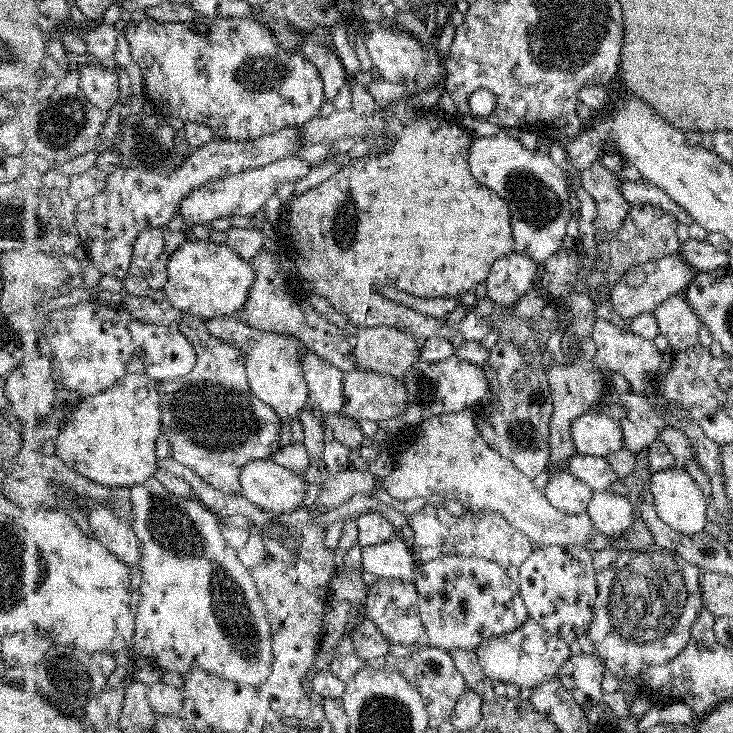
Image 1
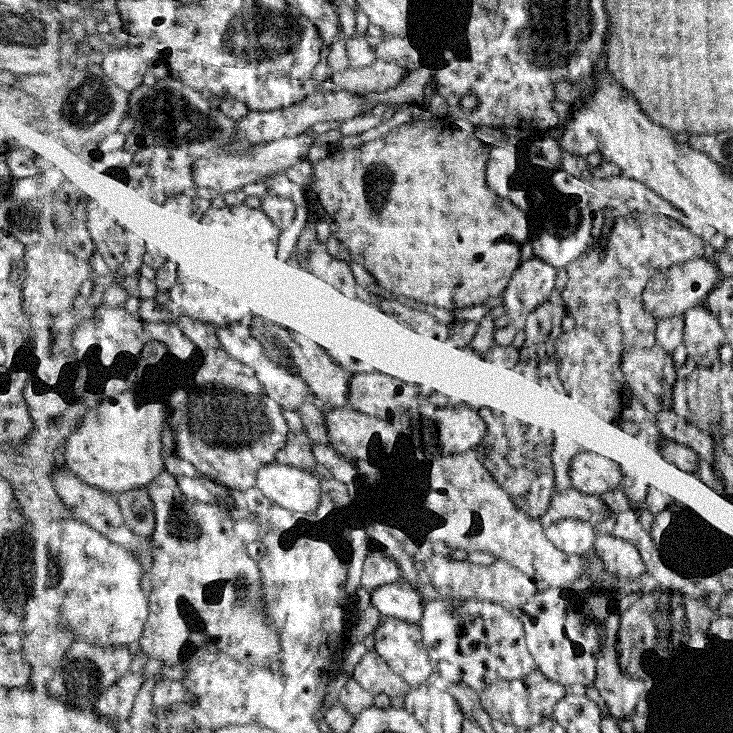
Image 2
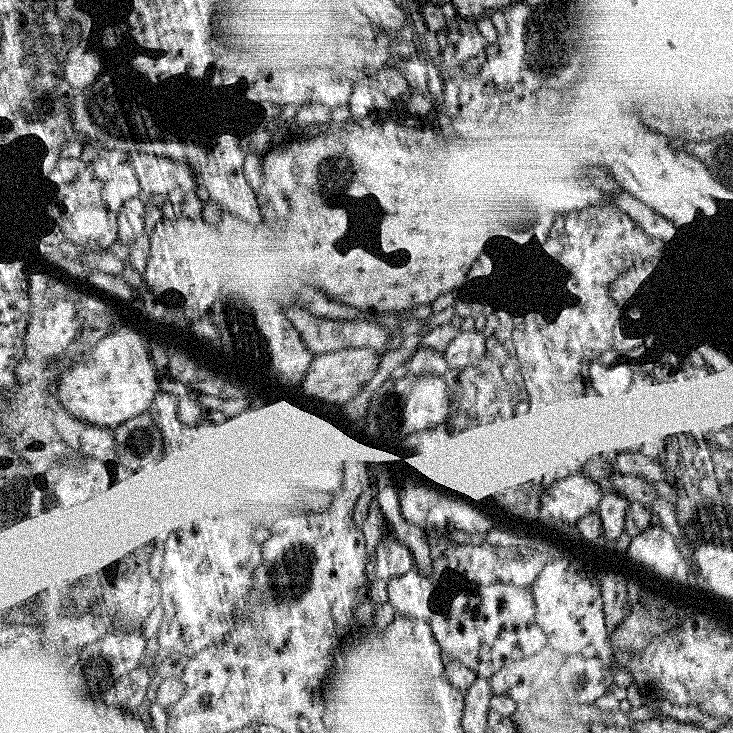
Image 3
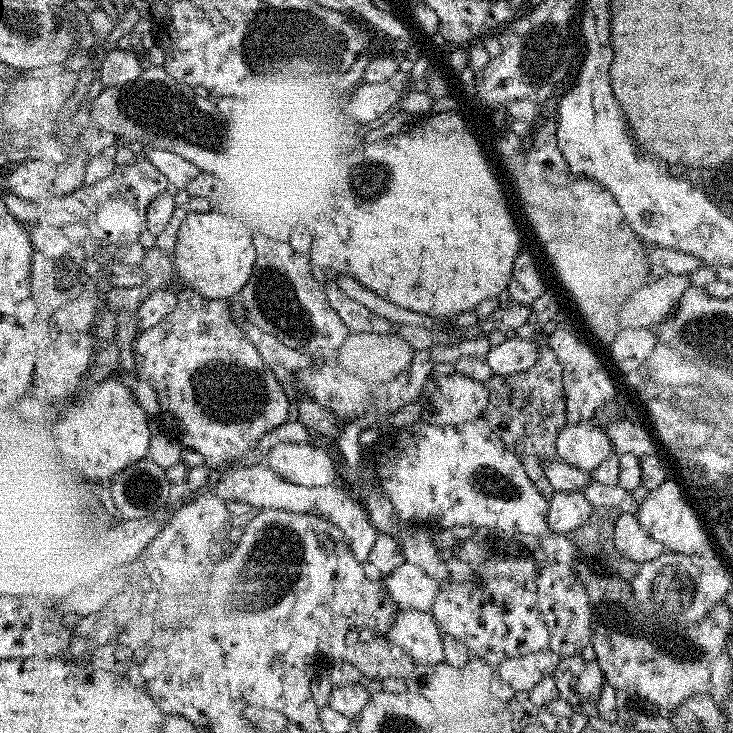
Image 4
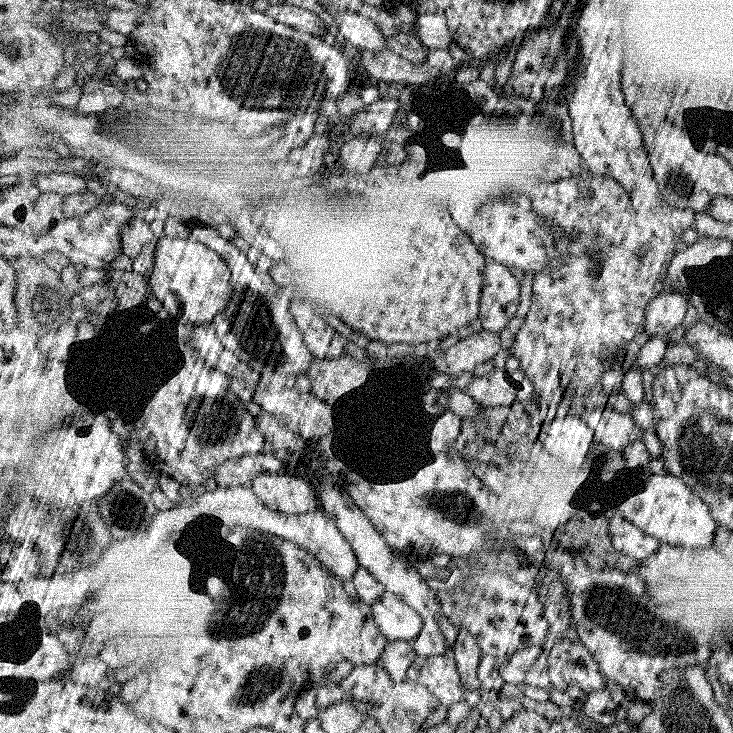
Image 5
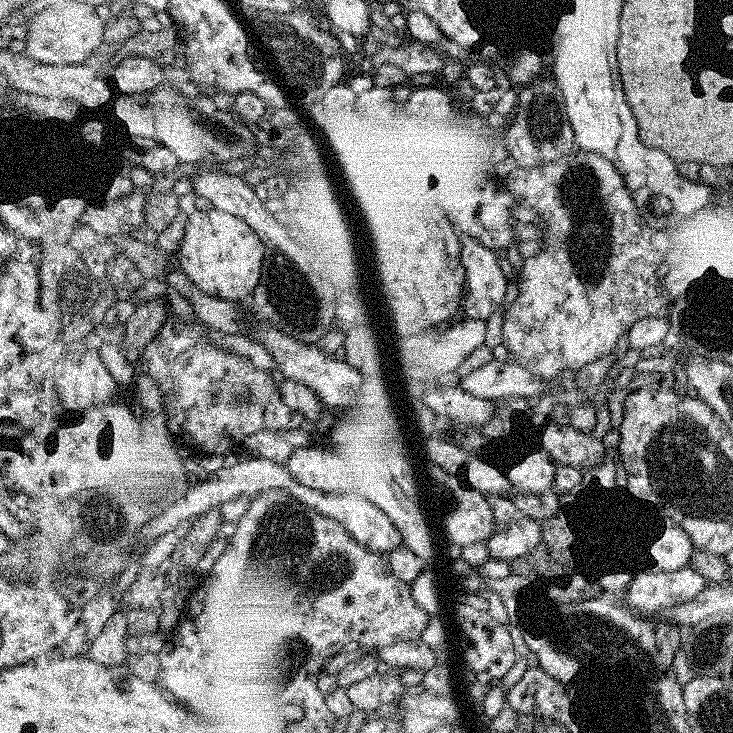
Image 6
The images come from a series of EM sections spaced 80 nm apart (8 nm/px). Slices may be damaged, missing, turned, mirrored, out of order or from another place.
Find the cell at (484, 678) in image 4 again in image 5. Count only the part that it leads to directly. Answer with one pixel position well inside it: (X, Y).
(468, 654)

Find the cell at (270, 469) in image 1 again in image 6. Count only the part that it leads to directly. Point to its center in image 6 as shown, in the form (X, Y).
(328, 471)

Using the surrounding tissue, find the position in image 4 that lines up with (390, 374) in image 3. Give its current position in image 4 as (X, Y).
(430, 370)

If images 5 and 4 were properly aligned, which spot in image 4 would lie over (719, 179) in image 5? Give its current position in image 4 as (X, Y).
(692, 208)

